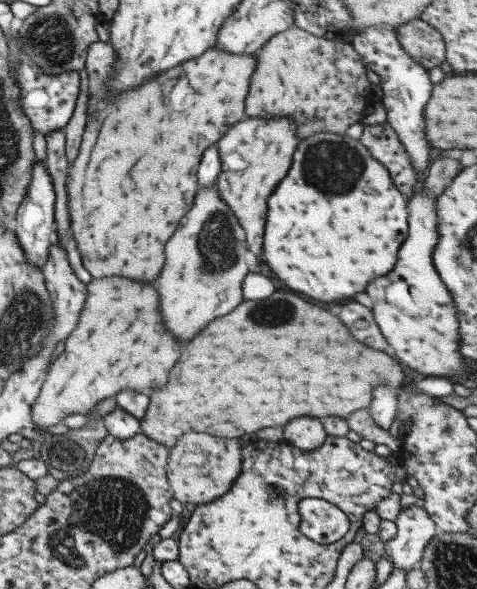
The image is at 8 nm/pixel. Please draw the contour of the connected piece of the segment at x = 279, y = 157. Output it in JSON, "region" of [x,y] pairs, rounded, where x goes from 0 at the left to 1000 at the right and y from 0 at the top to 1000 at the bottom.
{"region":[[[522,197],[486,211],[476,228],[455,241],[459,268],[468,278],[453,317],[461,334],[493,362],[516,394],[520,424],[535,435],[547,431],[551,418],[551,384],[560,367],[562,336],[602,295],[627,243],[629,234],[621,229],[621,207],[614,202]]]}

